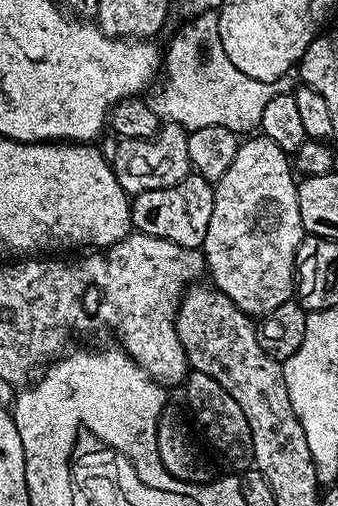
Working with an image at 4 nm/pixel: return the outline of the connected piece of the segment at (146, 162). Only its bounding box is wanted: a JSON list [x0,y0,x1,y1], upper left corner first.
[110,122,190,197]

